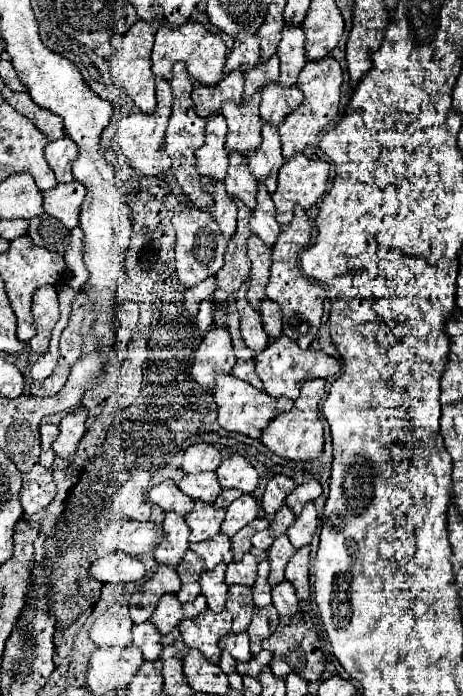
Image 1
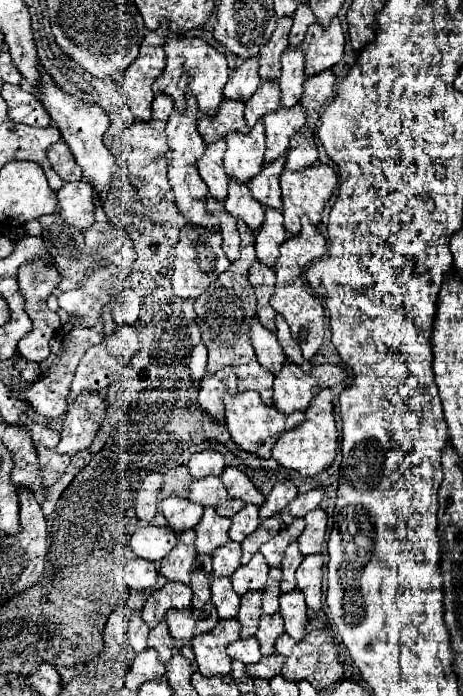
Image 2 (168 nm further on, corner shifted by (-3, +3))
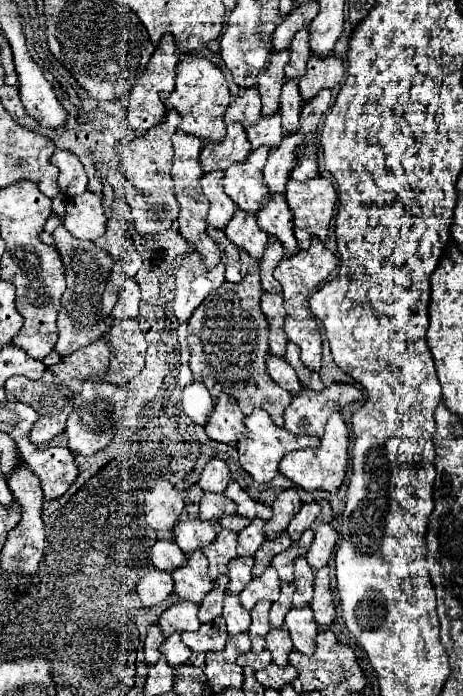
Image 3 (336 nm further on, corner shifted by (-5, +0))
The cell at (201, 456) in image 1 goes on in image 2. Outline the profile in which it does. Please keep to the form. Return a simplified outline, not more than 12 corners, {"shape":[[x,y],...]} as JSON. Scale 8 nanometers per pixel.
{"shape":[[218,451],[194,453],[188,469],[200,479],[222,475],[226,463]]}

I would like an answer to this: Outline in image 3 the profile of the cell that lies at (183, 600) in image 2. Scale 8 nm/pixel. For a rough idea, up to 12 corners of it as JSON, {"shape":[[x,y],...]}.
{"shape":[[174,604],[158,626],[166,638],[200,628],[198,606]]}

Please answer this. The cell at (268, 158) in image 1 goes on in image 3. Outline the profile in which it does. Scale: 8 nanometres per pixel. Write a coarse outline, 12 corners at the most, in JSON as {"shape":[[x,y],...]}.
{"shape":[[284,196],[270,198],[256,220],[288,254],[298,252]]}

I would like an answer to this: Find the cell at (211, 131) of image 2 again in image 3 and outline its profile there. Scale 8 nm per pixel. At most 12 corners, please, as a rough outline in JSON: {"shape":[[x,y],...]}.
{"shape":[[232,122],[220,142],[204,142],[202,172],[244,162],[252,148]]}

